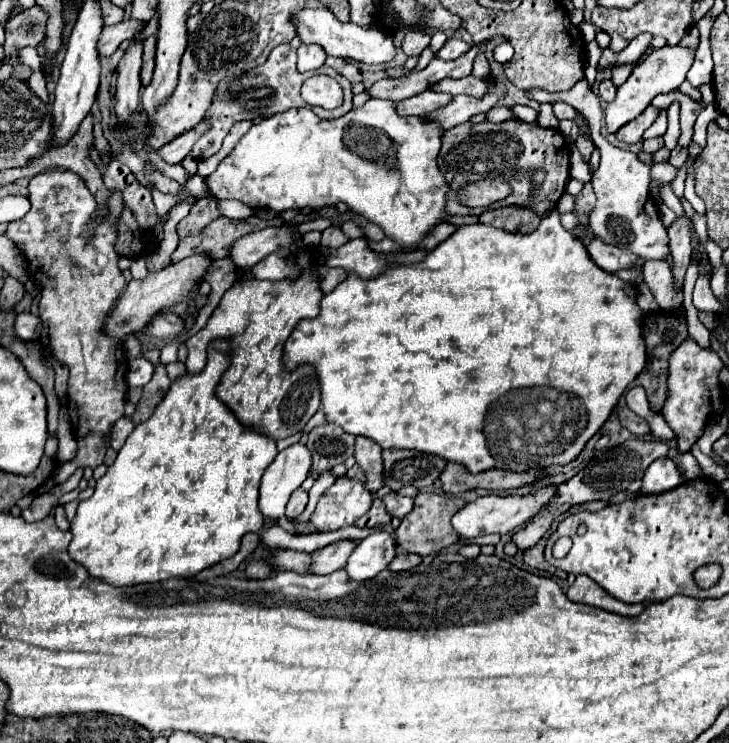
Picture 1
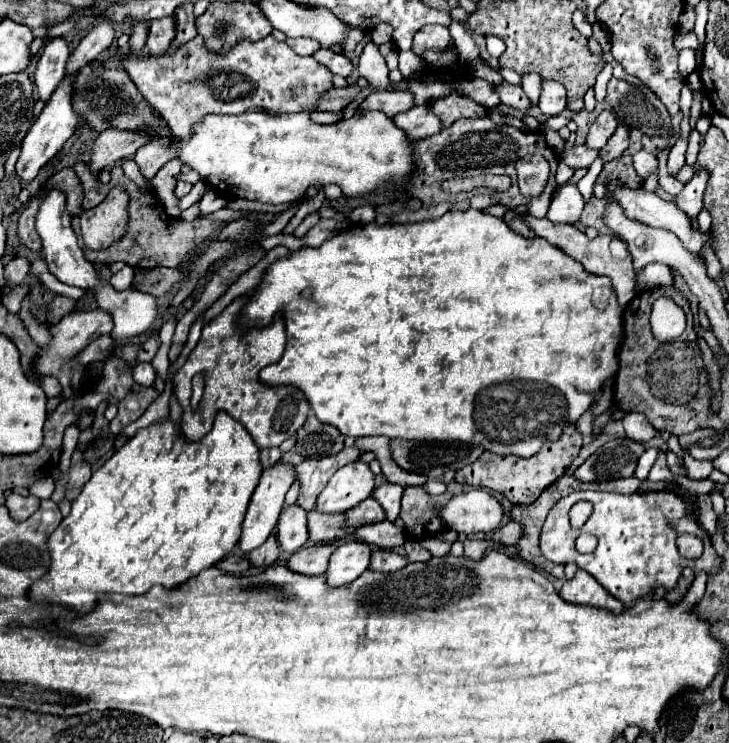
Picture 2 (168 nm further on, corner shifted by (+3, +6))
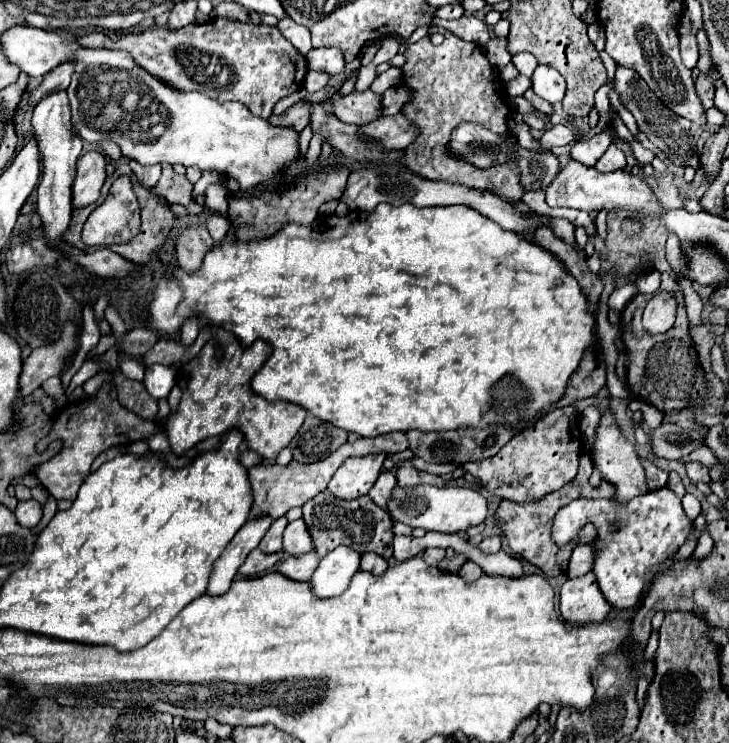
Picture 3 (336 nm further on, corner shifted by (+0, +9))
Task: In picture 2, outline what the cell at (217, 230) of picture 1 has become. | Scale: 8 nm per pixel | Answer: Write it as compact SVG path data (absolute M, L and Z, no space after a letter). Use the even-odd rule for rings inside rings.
M78 162L78 164L74 166L74 172L76 172L76 176L78 176L78 180L80 180L82 188L84 188L82 210L96 207L102 202L100 200L108 194L110 188L114 188L114 186L118 186L118 184L126 186L126 190L128 190L128 194L130 194L130 204L128 204L128 212L130 212L128 234L126 234L120 242L112 244L108 250L98 250L98 252L94 252L94 250L86 248L84 242L82 242L80 228L78 228L78 226L80 226L80 216L78 215L72 218L72 228L74 228L74 232L78 237L78 246L82 248L84 258L86 258L88 262L92 262L92 264L114 264L114 262L122 260L122 262L126 262L126 264L132 266L132 268L156 268L156 266L176 268L182 260L188 258L190 250L194 250L198 244L202 244L202 242L204 242L212 232L216 232L216 228L220 226L220 224L214 222L214 220L184 222L184 220L174 220L174 218L170 218L170 216L164 212L164 208L162 208L160 200L156 198L156 194L152 194L154 190L152 190L152 188L146 188L146 190L144 190L144 188L136 186L132 180L128 180L128 178L124 176L122 170L114 169L111 171L110 184L100 184L100 182L96 182L96 180L88 180L90 171L88 164L85 162ZM90 190L94 190L94 198L90 198L90 194L88 194ZM96 190L98 190L98 194L96 194ZM164 262L166 262L166 264L164 264Z

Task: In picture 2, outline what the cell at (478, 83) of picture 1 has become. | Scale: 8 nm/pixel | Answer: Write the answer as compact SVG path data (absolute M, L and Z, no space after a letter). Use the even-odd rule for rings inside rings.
M502 82L502 86L496 86L496 92L500 96L500 100L520 112L526 112L532 102L528 100L528 96L524 94L522 86L514 86L514 84L508 84L508 82Z

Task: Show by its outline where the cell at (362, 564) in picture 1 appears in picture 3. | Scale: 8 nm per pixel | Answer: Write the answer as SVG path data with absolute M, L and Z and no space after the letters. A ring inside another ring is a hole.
M337 547L335 551L327 553L315 575L311 577L313 593L317 597L337 597L347 591L353 575L359 571L361 555L351 547Z

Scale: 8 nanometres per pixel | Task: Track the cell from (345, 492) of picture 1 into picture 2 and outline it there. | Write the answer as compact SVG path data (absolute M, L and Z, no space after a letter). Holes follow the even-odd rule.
M354 462L342 466L320 492L316 508L320 512L344 512L362 500L366 500L374 490L374 474L366 462Z

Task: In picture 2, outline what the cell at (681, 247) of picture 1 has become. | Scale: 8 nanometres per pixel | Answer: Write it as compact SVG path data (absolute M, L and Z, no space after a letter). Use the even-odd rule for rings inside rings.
M696 170L692 180L682 188L682 192L676 196L676 204L680 210L688 214L688 218L696 218L702 210L702 194L708 182L708 170Z

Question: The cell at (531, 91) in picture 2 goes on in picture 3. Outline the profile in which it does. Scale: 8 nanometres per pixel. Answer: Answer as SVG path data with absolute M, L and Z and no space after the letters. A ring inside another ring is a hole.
M519 53L513 57L513 65L519 69L521 75L525 77L531 77L535 67L537 67L537 59L531 55L531 53Z

